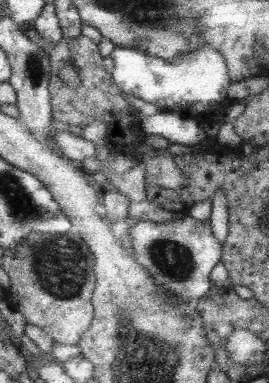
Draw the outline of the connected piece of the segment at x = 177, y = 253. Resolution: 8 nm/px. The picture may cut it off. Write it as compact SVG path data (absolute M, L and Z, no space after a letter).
M187 215L183 220L175 222L152 223L152 221L140 221L127 228L128 234L133 240L132 251L136 261L148 269L155 283L163 289L172 291L176 295L182 296L186 303L199 300L212 290L211 273L218 263L222 262L225 244L214 235L211 221L198 222Z

